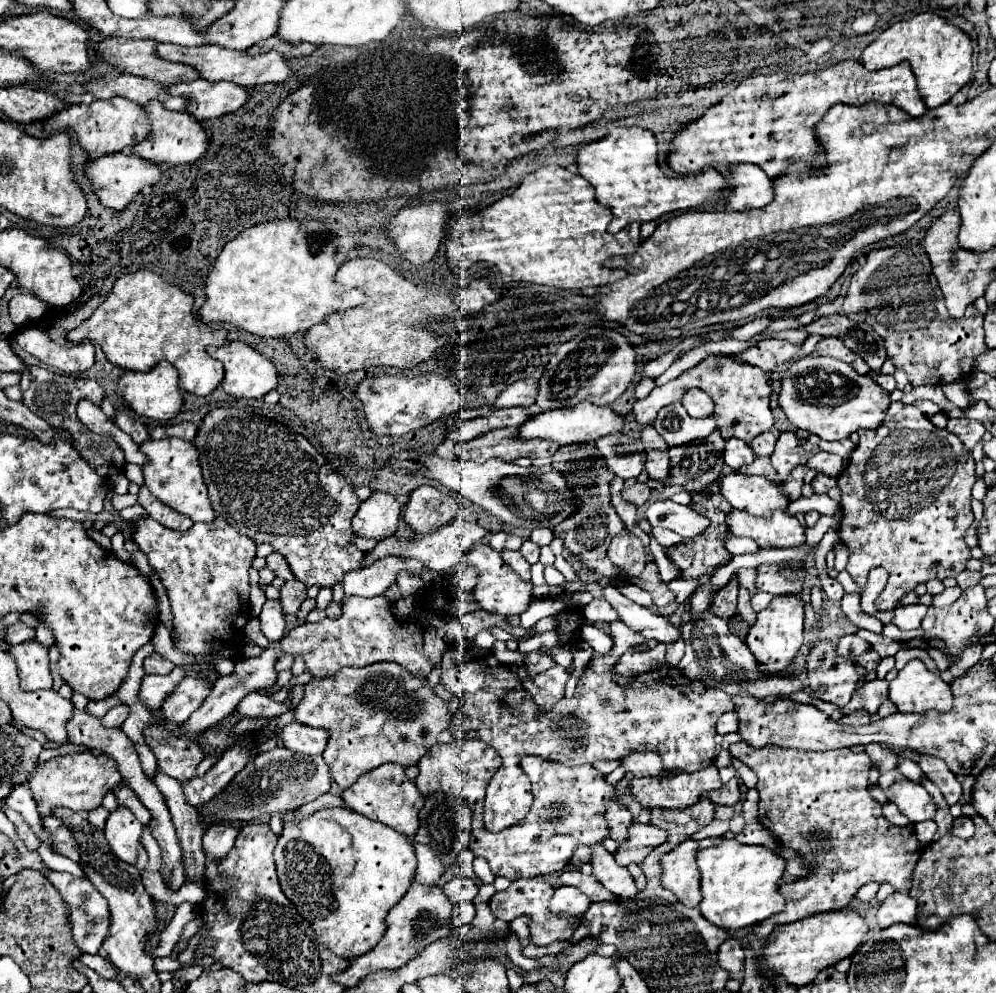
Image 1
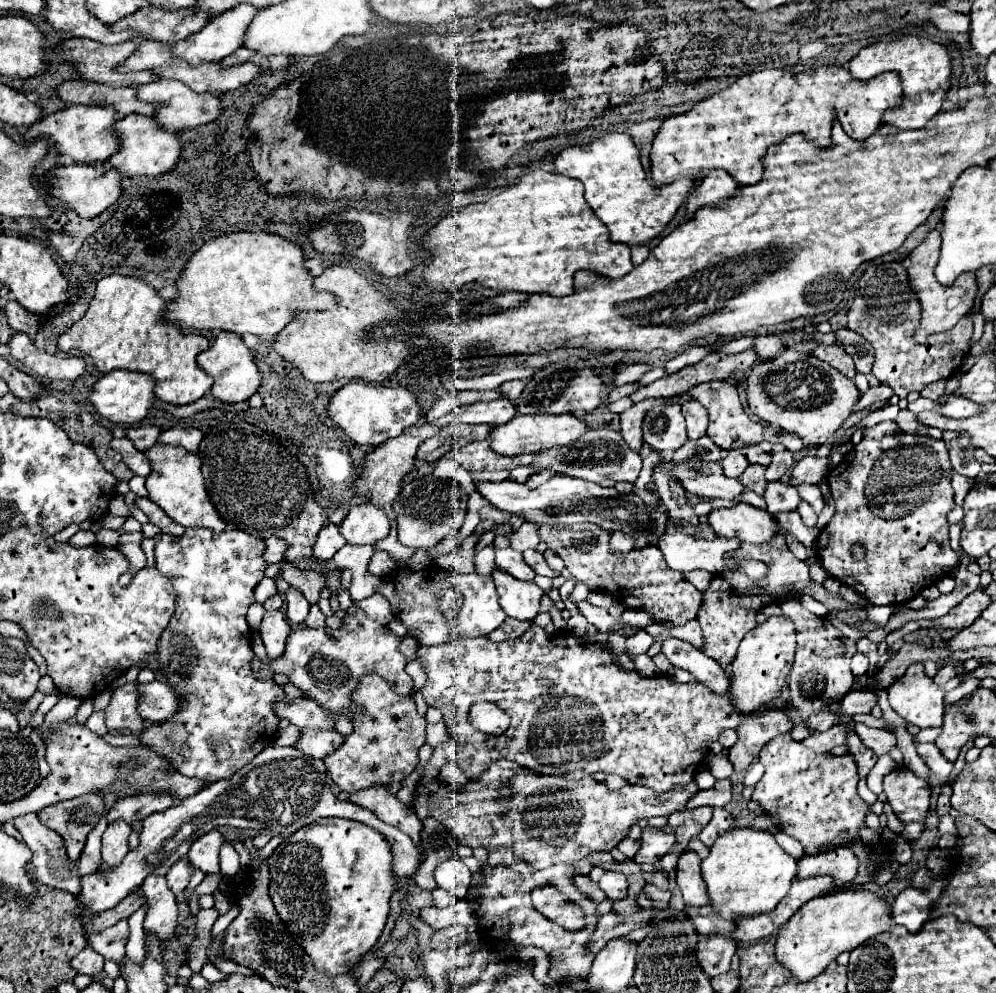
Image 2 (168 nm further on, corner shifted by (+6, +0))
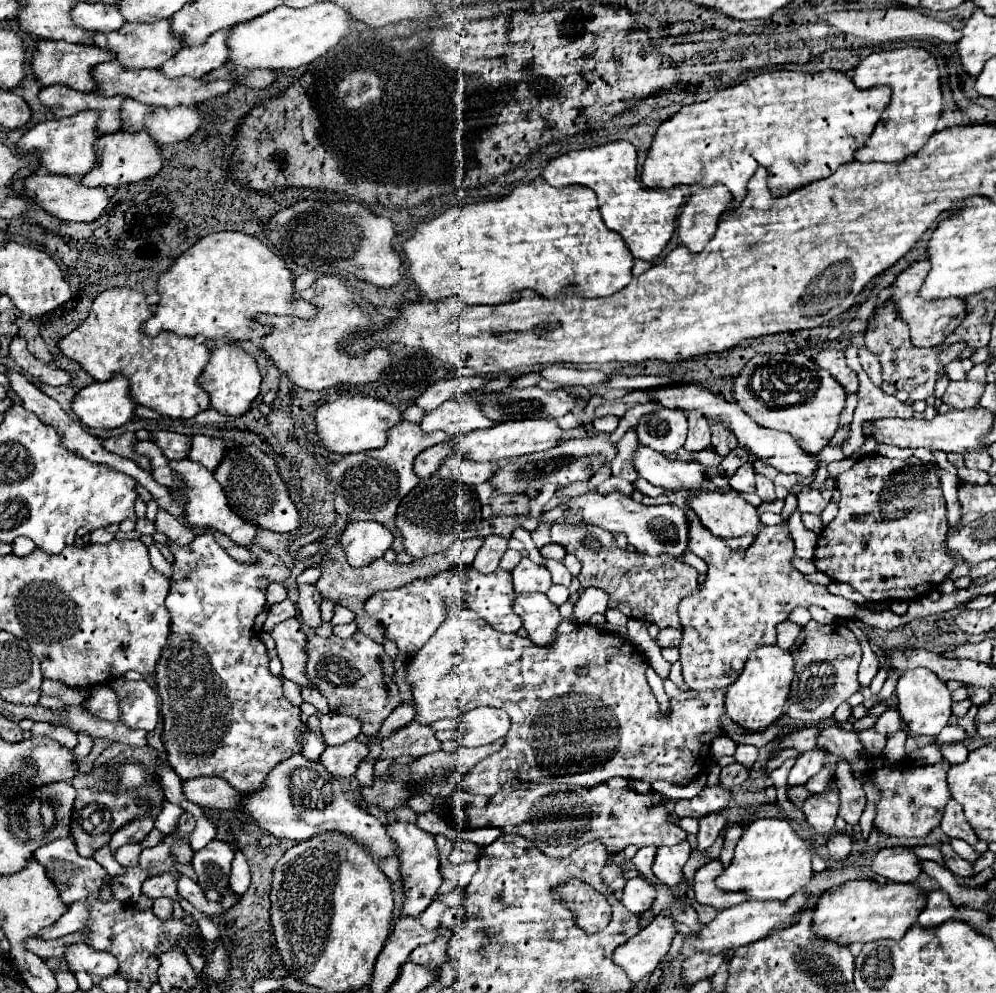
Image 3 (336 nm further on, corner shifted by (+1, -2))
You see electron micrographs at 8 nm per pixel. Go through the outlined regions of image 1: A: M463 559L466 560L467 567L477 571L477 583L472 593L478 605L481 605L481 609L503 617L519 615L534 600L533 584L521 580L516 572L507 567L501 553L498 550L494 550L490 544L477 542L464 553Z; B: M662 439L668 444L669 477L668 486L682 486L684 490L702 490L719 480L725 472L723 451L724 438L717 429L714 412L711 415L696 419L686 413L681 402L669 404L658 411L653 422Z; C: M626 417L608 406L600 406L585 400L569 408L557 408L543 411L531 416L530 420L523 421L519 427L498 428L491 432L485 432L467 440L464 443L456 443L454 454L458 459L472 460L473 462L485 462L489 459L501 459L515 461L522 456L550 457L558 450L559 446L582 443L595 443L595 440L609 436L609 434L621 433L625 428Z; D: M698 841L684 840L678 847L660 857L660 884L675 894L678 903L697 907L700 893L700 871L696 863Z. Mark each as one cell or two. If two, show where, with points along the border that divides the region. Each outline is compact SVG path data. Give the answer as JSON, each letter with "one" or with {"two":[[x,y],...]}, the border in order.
{"A":"one","B":{"two":[[717,429],[705,438],[690,440],[687,443],[669,447]]},"C":{"two":[[516,428],[515,433],[520,438],[551,439],[560,445]]},"D":"one"}

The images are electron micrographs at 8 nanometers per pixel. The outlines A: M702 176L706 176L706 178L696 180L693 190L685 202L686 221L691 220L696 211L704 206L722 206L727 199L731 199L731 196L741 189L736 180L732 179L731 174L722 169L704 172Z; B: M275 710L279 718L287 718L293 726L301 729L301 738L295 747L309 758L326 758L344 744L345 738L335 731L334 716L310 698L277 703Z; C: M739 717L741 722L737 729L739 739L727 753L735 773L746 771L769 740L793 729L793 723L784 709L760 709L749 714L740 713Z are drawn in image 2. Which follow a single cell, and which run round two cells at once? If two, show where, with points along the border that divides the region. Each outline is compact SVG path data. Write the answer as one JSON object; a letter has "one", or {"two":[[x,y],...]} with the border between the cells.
{"A":"one","B":{"two":[[301,729],[311,728],[334,731]]},"C":"one"}

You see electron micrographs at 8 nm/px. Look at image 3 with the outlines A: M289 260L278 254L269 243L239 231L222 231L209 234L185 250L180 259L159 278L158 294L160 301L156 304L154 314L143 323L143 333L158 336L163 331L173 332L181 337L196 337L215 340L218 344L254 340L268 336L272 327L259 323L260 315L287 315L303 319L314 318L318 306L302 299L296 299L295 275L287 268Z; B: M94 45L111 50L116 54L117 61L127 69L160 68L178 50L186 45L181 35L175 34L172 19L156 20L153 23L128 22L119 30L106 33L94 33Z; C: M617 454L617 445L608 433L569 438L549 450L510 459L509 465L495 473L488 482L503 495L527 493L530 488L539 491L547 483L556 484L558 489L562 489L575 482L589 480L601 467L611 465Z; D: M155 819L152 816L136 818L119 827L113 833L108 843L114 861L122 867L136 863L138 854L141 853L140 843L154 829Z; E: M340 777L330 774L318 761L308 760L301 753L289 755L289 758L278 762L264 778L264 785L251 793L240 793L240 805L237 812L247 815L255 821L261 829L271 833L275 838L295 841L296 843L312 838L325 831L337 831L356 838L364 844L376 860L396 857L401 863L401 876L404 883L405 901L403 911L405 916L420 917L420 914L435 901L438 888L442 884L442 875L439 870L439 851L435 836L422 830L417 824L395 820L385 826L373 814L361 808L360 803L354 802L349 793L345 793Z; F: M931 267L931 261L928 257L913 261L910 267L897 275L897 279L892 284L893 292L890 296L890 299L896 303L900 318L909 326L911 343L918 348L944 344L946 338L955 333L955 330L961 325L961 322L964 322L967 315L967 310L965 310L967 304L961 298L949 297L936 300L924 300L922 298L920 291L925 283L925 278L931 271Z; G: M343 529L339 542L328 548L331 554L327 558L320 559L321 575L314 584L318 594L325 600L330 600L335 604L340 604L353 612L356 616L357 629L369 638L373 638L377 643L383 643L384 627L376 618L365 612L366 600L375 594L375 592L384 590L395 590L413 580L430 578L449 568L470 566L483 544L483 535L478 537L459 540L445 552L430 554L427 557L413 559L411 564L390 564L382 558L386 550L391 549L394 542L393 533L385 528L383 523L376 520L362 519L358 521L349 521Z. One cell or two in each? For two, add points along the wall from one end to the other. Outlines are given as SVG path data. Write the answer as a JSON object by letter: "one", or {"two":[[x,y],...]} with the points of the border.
{"A":"one","B":"one","C":"one","D":{"two":[[139,843],[125,843],[112,853]]},"E":{"two":[[386,827],[385,830],[388,835],[399,848],[397,858]]},"F":"one","G":{"two":[[339,542],[346,559],[354,566],[366,565],[376,557],[381,557]]}}

